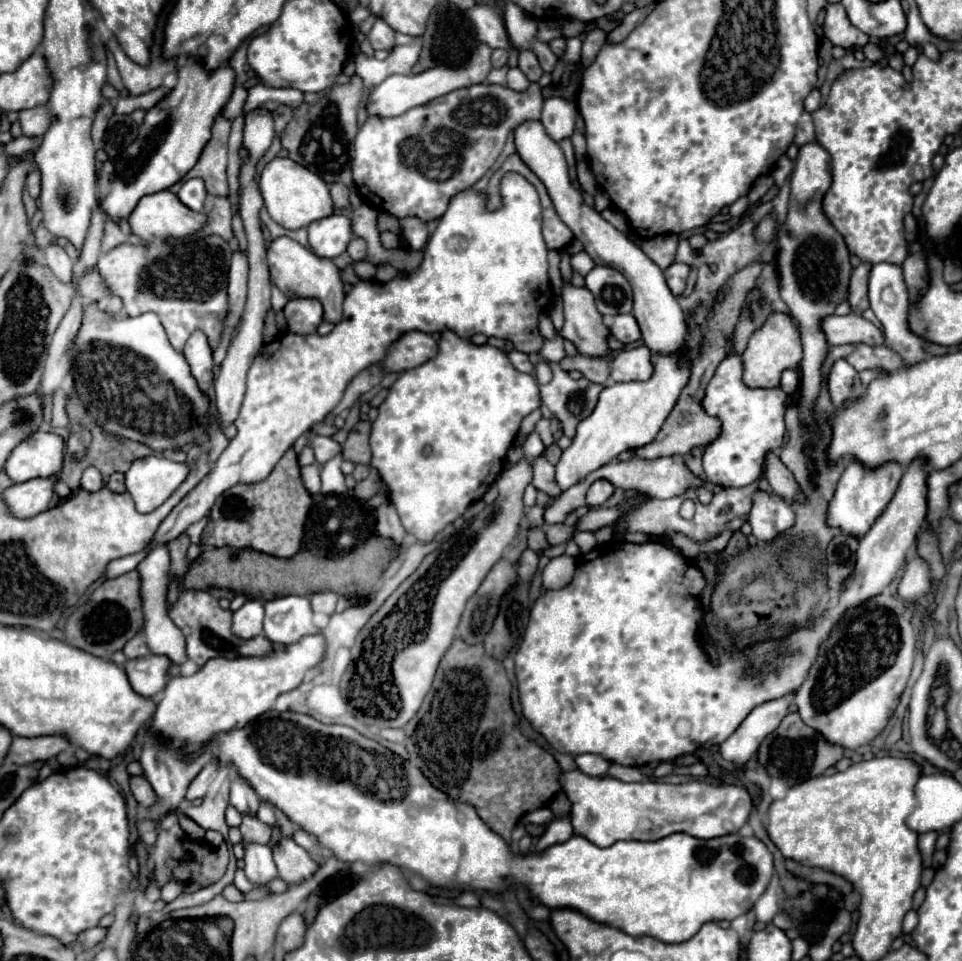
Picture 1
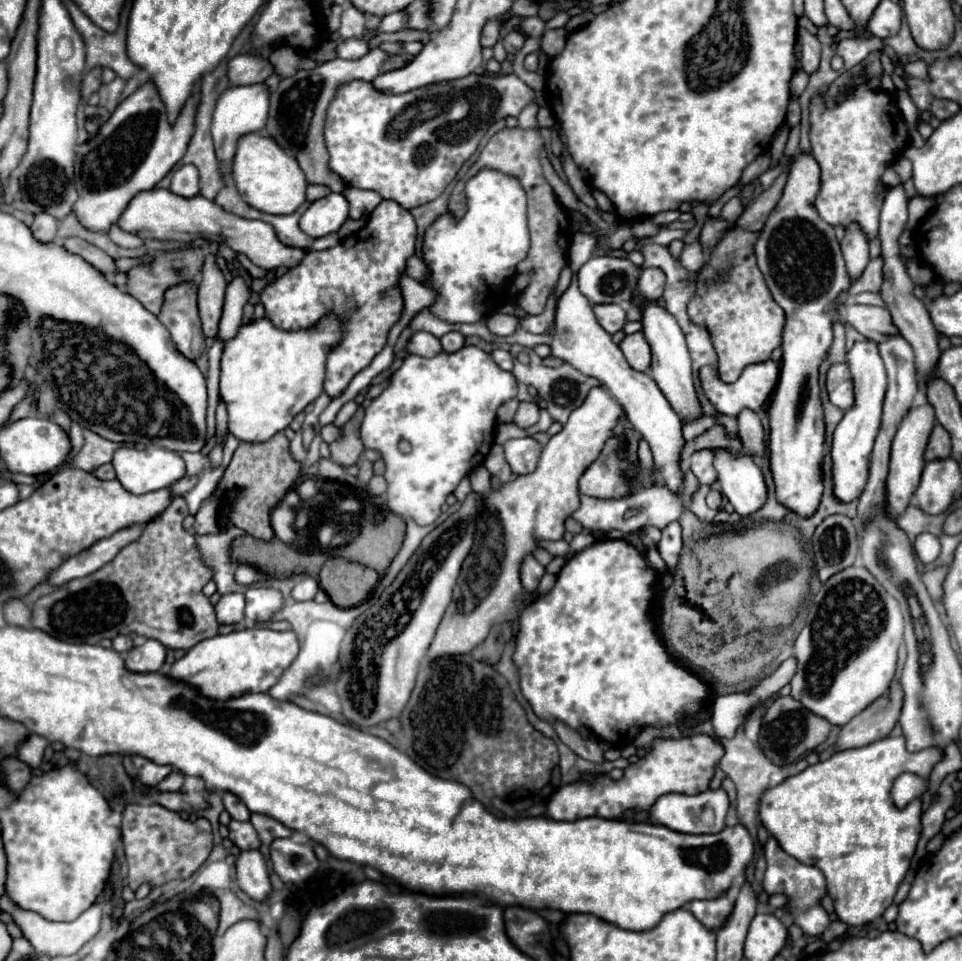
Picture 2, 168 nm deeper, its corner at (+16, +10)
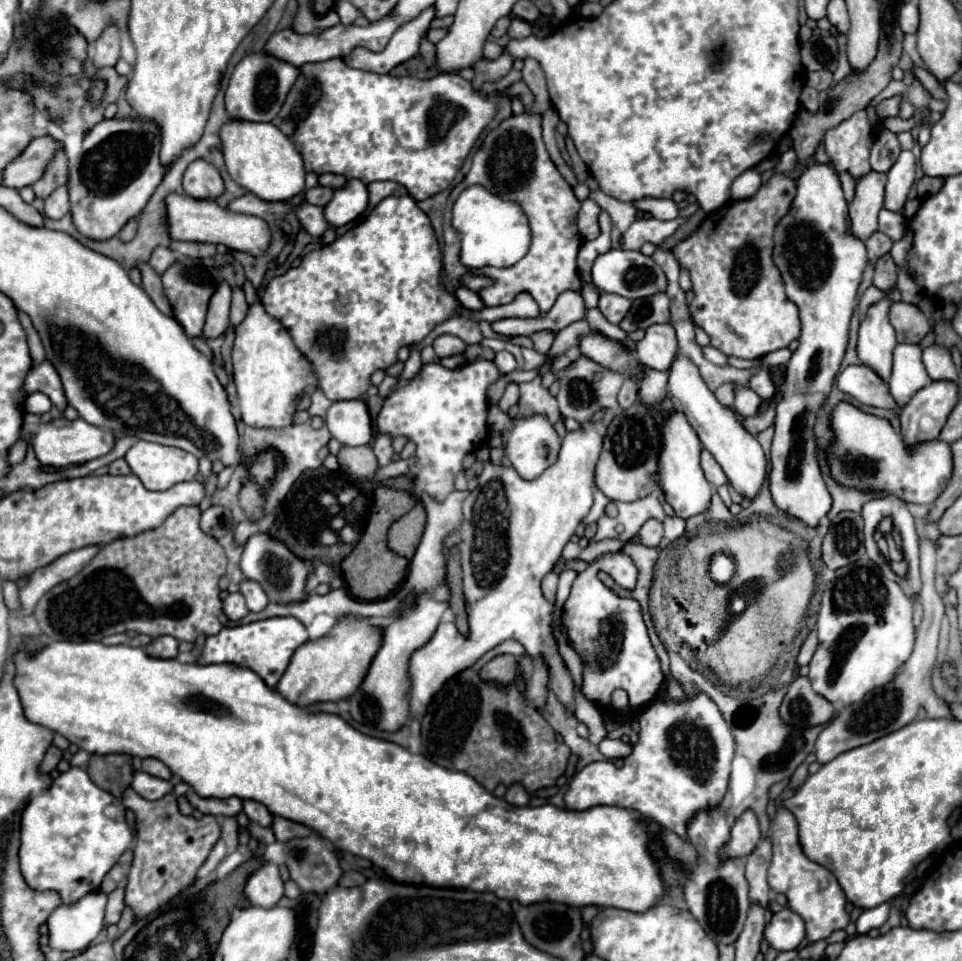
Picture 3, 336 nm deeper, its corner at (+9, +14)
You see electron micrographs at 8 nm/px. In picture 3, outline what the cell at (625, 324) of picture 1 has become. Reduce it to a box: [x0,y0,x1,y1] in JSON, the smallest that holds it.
[597,293,631,325]

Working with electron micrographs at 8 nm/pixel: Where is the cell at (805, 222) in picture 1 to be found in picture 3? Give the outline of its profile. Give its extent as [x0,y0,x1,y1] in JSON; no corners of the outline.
[769,163,867,527]

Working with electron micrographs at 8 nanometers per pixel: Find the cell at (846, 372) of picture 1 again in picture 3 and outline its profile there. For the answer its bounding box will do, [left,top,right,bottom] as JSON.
[837,365,891,409]

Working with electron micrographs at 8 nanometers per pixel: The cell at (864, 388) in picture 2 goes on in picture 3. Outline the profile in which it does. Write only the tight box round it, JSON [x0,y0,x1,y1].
[857,301,897,381]

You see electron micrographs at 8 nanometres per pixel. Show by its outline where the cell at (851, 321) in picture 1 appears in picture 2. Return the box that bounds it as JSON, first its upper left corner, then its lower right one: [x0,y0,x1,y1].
[836,305,898,341]

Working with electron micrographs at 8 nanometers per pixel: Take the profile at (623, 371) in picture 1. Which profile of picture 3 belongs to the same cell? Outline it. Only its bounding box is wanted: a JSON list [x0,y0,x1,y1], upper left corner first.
[635,323,677,371]

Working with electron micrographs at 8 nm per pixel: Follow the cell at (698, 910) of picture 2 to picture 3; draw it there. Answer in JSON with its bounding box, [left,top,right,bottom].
[683,807,751,945]

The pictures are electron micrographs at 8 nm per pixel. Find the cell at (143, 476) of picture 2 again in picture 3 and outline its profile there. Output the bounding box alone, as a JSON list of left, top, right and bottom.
[125,441,199,491]

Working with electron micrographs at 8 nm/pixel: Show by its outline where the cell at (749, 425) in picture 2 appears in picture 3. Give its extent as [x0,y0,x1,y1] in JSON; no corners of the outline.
[733,387,761,417]

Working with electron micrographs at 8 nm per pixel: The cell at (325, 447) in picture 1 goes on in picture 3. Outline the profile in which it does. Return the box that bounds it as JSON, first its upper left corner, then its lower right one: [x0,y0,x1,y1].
[327,401,371,445]

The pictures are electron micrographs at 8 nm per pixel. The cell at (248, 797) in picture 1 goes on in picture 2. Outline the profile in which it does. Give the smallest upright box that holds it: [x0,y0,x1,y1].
[222,793,250,821]

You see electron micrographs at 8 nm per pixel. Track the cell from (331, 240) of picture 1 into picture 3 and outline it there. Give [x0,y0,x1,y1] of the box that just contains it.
[325,179,367,227]

